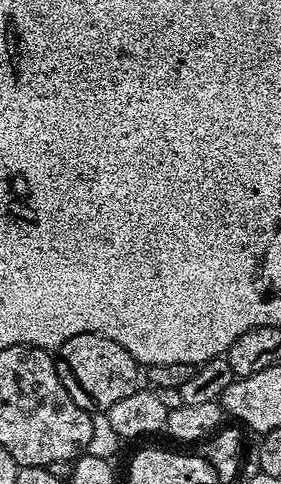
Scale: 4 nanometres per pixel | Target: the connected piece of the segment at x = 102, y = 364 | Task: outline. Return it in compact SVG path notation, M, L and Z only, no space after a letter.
M78 334L70 338L55 353L56 369L62 386L87 412L96 414L98 410L106 410L114 406L122 398L141 391L142 368L134 357L118 342L110 342L110 338L102 338L102 334Z

